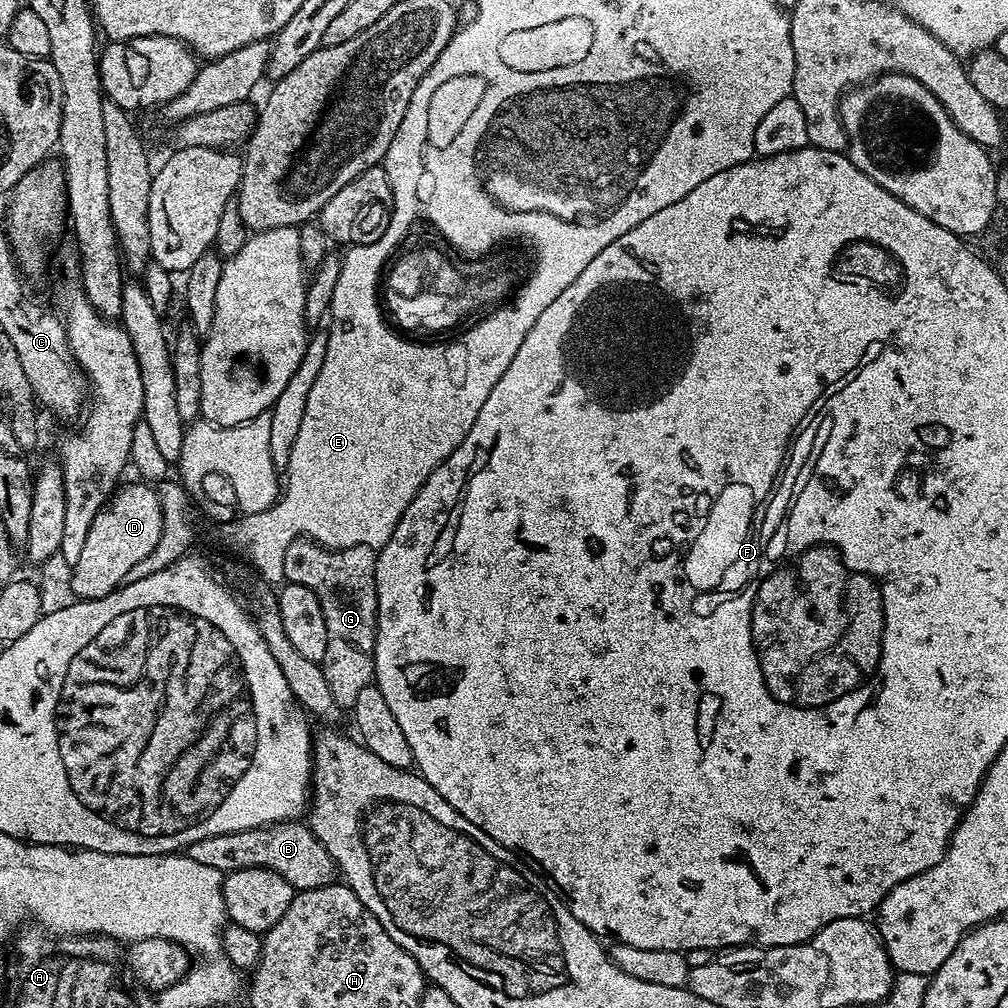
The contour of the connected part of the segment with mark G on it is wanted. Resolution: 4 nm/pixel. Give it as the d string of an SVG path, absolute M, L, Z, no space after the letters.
M297 538L286 546L286 554L280 563L283 579L289 584L306 586L318 598L322 606L322 618L326 618L326 654L322 667L326 682L330 685L330 694L341 710L350 710L354 706L358 693L373 683L374 642L376 641L376 554L377 549L370 546L350 546L349 548L323 548L307 538Z

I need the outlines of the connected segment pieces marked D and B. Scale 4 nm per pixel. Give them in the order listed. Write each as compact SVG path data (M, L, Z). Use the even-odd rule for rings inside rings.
M144 482L130 486L123 485L113 493L104 508L94 516L93 525L86 534L86 541L81 556L72 567L72 590L77 599L97 600L106 594L115 592L135 571L138 562L146 558L158 544L162 532L162 510L160 498L155 489Z
M304 822L268 824L264 828L238 830L232 834L214 834L212 838L202 838L202 842L191 844L186 849L186 855L194 858L194 862L214 866L214 870L225 874L247 868L274 870L274 874L282 874L282 878L290 882L293 890L326 886L333 883L338 876L330 850L322 846L320 839Z

